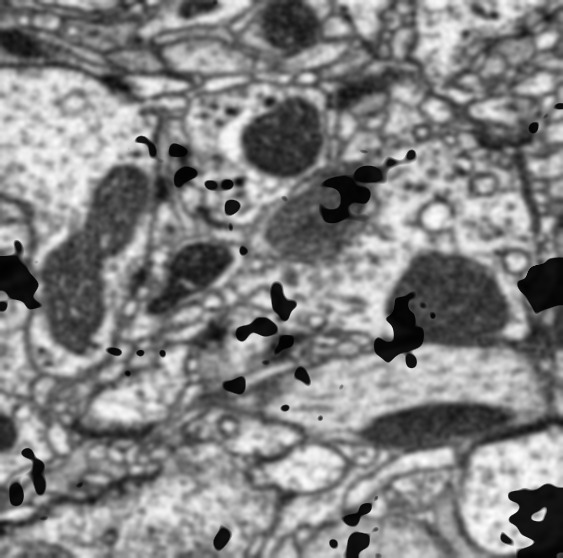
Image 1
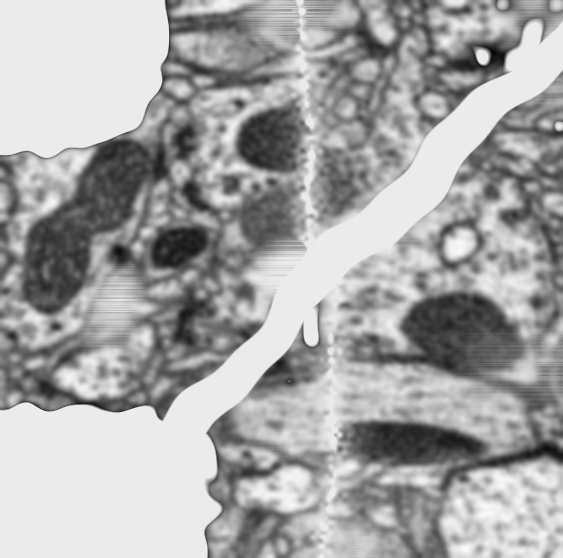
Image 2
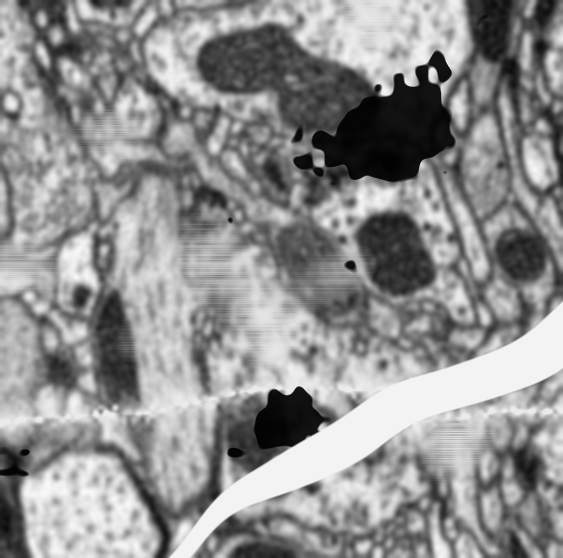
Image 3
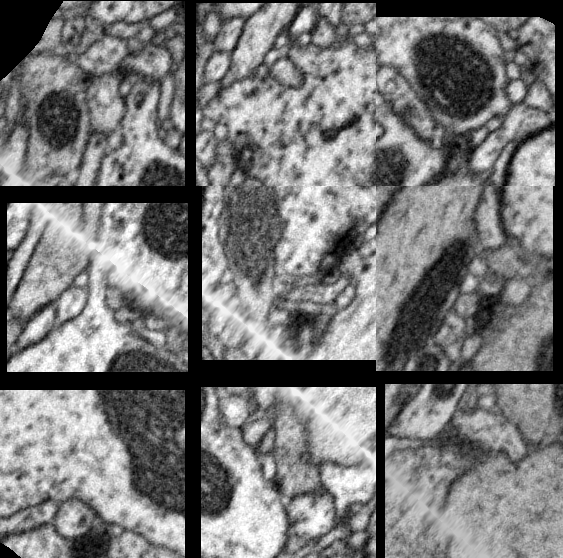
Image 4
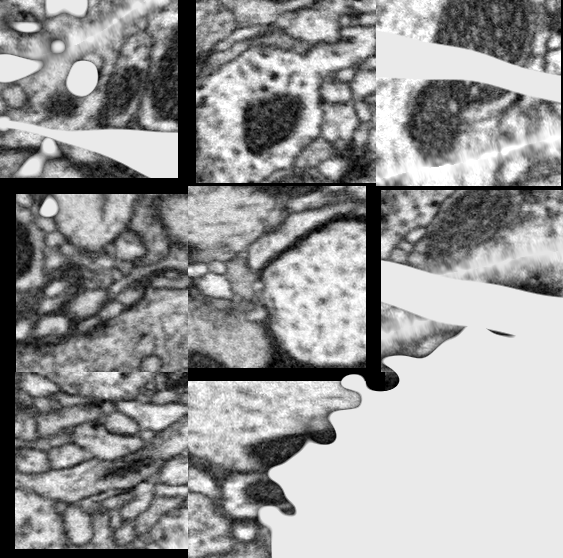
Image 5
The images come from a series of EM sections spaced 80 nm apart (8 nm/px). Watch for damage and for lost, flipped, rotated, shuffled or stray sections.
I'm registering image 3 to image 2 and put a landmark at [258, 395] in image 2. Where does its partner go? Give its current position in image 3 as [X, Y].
[163, 242]

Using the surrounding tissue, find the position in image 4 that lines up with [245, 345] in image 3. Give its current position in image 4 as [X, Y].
[353, 200]

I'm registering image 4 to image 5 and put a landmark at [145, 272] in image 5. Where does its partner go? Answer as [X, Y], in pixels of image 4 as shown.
[340, 524]

